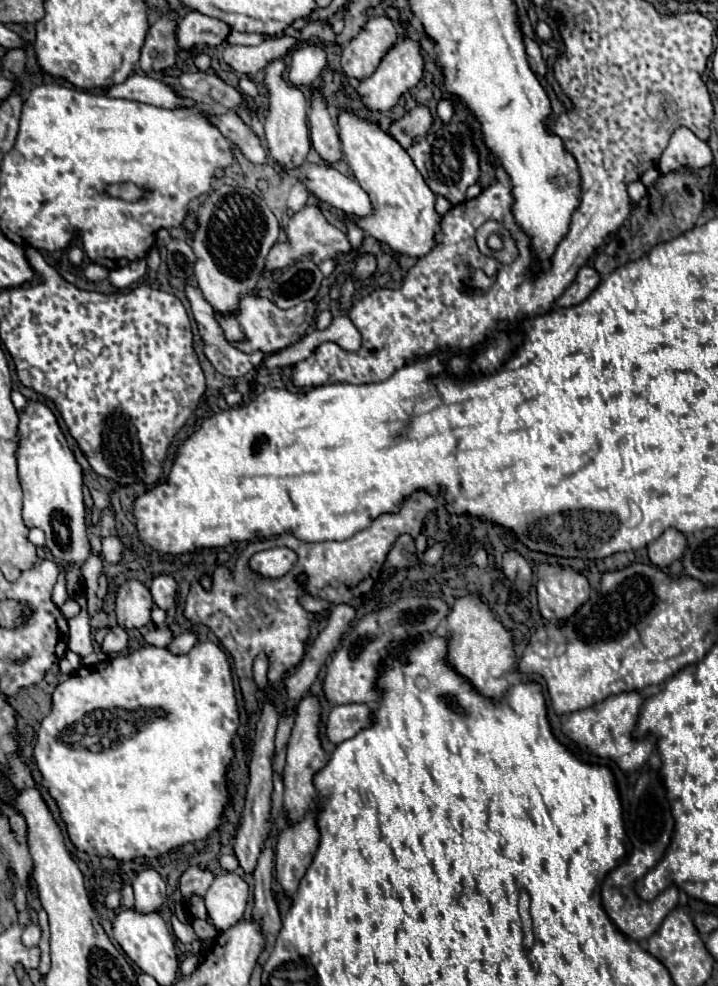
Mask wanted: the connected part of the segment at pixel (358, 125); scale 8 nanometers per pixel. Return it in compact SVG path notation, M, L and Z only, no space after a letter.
M355 113L339 115L337 119L345 161L351 167L359 185L371 200L371 215L359 219L359 227L377 241L387 243L395 253L419 259L435 247L435 235L441 231L441 215L435 211L435 193L423 183L417 167L411 163L407 151L387 135L379 125L359 119Z

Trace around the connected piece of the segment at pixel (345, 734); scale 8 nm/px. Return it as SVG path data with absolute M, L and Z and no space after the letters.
M349 703L349 705L337 705L331 709L327 717L325 735L331 743L341 743L343 739L351 739L351 735L357 735L367 723L371 723L371 707L361 703Z

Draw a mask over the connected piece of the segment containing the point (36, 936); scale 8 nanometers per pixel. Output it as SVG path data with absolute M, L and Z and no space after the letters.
M36 924L27 925L23 935L21 935L21 943L25 947L37 947L39 939L41 939L41 929Z

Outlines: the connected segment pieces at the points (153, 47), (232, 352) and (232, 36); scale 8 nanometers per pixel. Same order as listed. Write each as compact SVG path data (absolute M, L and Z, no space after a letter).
M173 11L151 25L145 45L141 49L141 59L139 59L141 71L145 71L147 75L157 75L175 65L177 57L175 27L177 27L177 17Z
M187 283L185 295L191 303L191 311L197 321L199 333L205 341L205 355L221 375L243 377L263 361L265 355L261 351L245 355L223 339L223 331L219 331L219 325L215 323L215 317L213 317L213 307L207 303L207 299L197 287Z
M229 33L227 43L231 45L259 45L265 35L243 35L243 33Z

